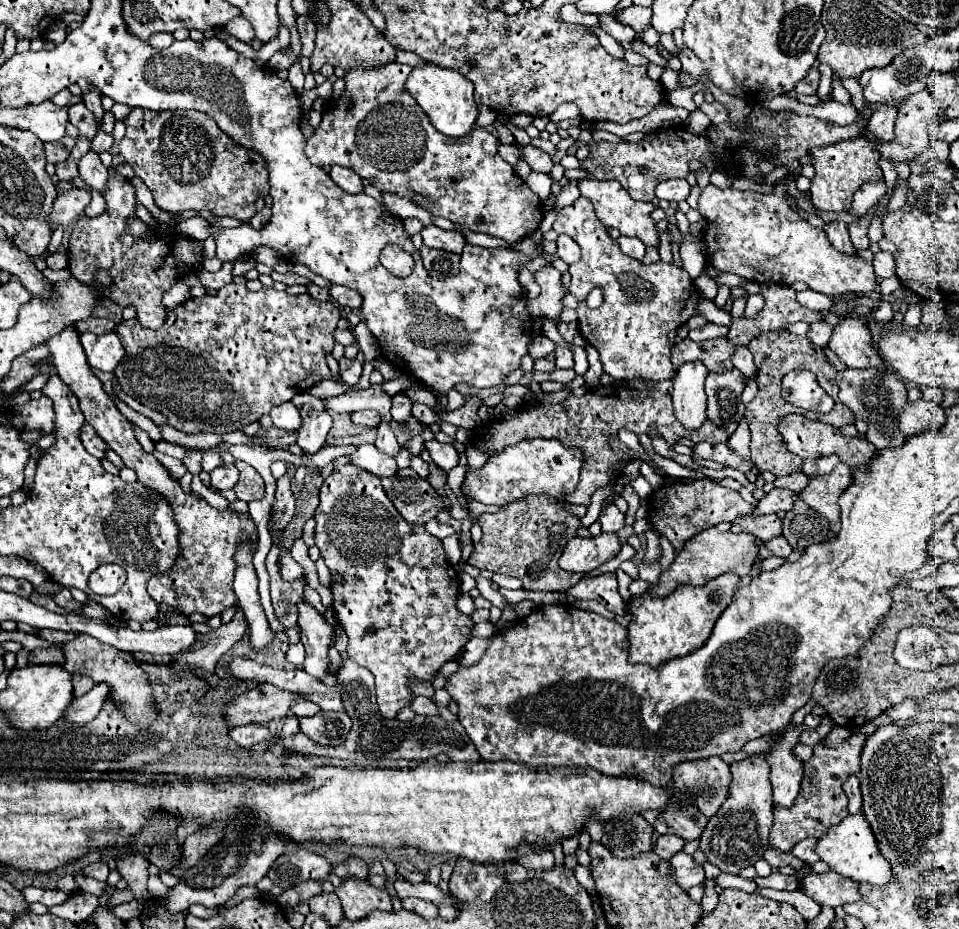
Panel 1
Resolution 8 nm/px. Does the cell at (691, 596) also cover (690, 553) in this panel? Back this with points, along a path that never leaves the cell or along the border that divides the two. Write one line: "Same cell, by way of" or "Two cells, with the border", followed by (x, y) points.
Two cells, with the border (652, 596), (665, 597), (670, 595), (681, 584), (693, 586), (707, 585), (708, 581), (711, 581), (714, 577), (730, 572)

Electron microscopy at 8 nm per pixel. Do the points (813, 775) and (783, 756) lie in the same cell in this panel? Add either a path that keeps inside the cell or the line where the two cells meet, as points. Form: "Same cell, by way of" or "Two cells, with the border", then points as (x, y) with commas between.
Two cells, with the border (773, 806), (792, 807), (792, 805), (794, 805), (794, 803), (796, 802), (796, 797), (798, 797), (801, 791), (801, 782), (804, 778), (805, 762)

